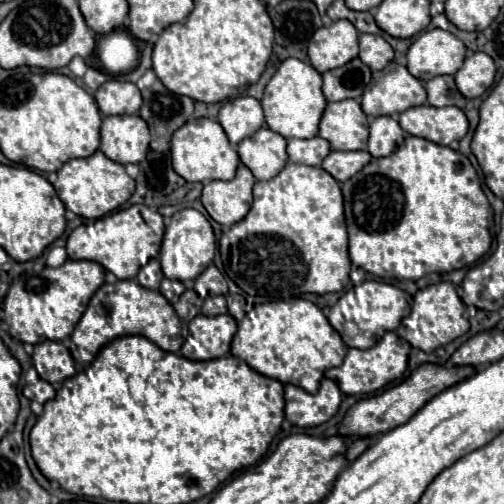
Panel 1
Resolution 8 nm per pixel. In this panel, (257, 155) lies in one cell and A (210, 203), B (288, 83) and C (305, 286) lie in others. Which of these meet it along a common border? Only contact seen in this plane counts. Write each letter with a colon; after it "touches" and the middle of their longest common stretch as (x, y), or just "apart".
A: touches (250, 170)
B: touches (276, 132)
C: touches (276, 175)

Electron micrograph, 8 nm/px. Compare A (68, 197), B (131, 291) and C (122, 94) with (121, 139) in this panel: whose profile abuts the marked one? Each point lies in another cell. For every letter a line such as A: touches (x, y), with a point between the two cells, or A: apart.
A: touches (109, 157)
B: apart
C: touches (119, 114)

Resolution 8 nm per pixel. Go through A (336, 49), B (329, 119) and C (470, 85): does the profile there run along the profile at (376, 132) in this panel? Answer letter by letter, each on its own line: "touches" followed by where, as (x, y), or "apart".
A: apart
B: touches (368, 134)
C: apart

